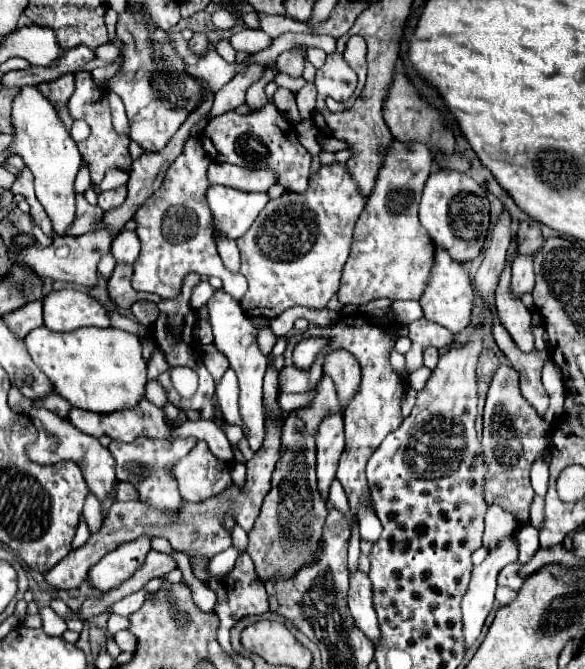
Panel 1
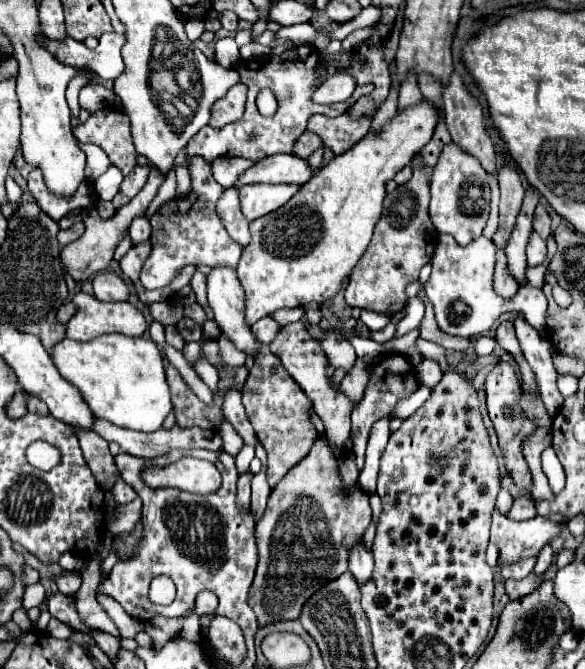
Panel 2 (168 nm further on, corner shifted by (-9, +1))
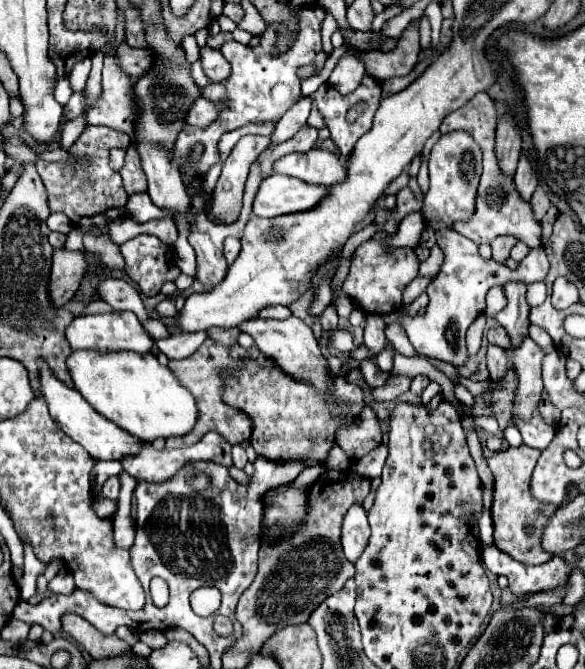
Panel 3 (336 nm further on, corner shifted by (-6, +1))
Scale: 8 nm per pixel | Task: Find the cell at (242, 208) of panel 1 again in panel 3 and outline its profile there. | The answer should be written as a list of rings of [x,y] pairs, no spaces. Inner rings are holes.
[[[273,174],[263,180],[253,202],[253,214],[263,218],[275,218],[283,214],[295,214],[315,208],[329,194],[327,186],[311,186],[297,178]]]

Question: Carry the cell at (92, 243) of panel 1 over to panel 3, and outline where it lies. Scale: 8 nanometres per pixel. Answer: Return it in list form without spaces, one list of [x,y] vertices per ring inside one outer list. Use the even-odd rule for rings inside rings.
[[[107,278],[99,284],[99,296],[109,302],[117,310],[131,310],[137,314],[141,322],[145,322],[149,316],[145,312],[145,306],[141,302],[141,294],[135,286],[127,284],[125,280],[113,280]]]

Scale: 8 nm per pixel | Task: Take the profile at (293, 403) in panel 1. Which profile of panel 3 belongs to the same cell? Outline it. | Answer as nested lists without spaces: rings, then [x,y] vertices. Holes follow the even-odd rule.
[[[335,446],[335,448],[331,448],[331,452],[329,452],[329,458],[325,460],[325,468],[327,470],[349,470],[349,464],[351,464],[351,460],[347,458],[347,454],[339,448],[339,446]]]

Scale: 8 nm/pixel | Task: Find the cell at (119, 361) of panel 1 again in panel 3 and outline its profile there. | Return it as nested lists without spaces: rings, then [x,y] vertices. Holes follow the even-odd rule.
[[[75,350],[67,358],[67,366],[81,396],[99,414],[137,436],[141,442],[185,436],[193,430],[199,418],[193,394],[181,382],[177,382],[175,374],[171,374],[167,366],[161,366],[153,354],[93,354],[91,350]]]

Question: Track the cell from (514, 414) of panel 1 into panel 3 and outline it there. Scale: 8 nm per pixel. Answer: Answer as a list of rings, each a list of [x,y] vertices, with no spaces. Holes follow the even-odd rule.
[[[489,346],[487,348],[487,368],[489,368],[489,378],[491,380],[501,380],[507,372],[507,354],[499,346]]]

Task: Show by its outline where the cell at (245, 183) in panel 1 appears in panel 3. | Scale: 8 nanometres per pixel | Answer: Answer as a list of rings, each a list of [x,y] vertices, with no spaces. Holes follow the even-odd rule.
[[[311,148],[309,152],[287,154],[275,162],[277,174],[287,174],[311,184],[335,186],[347,178],[347,168],[341,158],[325,148]]]

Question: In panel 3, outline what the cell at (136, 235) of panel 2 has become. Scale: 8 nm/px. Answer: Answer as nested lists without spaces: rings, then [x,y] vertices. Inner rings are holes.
[[[143,192],[143,194],[131,194],[131,196],[129,196],[127,212],[129,212],[131,218],[135,218],[135,220],[139,220],[139,222],[147,222],[147,220],[151,220],[151,218],[165,218],[165,216],[167,216],[167,212],[161,210],[161,208],[157,208],[157,206],[151,202],[149,194],[145,194],[145,192]]]

